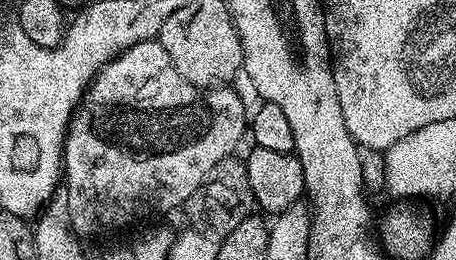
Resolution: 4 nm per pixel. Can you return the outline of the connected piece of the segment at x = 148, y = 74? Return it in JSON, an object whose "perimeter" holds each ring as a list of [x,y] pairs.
{"perimeter":[[[160,40],[144,41],[124,49],[113,60],[98,71],[96,77],[85,90],[80,105],[73,110],[69,121],[69,132],[65,135],[65,151],[63,154],[63,188],[67,191],[67,211],[71,215],[71,227],[78,238],[85,236],[97,237],[100,233],[109,233],[112,229],[125,229],[136,221],[145,221],[148,217],[157,217],[160,213],[169,213],[172,209],[180,210],[185,201],[195,194],[210,171],[223,159],[234,156],[241,145],[241,140],[247,137],[247,116],[237,90],[233,87],[218,87],[215,89],[196,89],[171,63],[167,51],[163,51]]]}

